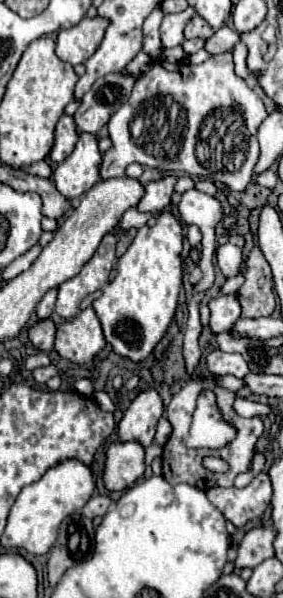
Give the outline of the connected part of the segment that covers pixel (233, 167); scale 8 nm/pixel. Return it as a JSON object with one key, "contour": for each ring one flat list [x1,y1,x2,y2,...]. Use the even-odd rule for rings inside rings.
{"contour":[[231,53,211,55,201,65,189,63,169,63,157,59,151,69,137,77,137,85,129,101,111,117,109,137,113,149,105,153,105,163,101,165,101,181,117,179,125,175,129,163,141,163,143,167,155,167,161,171,185,171,191,177,203,177,211,181,221,181,233,191,241,191,251,183,255,163,259,159,257,127,267,117,261,97,247,87,247,83,235,75]]}

